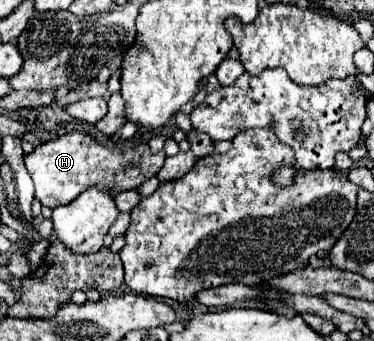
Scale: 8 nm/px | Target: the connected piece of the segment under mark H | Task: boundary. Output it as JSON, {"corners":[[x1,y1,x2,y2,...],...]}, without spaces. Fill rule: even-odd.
{"corners":[[70,132,56,140,48,140,38,144,34,152,24,156,24,164,28,174,36,184,36,198,50,208,70,204,82,190,96,184,100,188,114,188,114,192,138,188,150,176,154,176,166,160,164,152,152,154,148,144,132,146,132,150,112,150,100,144,88,132]]}

